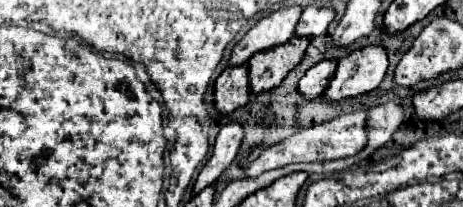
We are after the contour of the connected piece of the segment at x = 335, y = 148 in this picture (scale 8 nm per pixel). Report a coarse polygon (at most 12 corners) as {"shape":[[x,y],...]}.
{"shape":[[366,110],[304,128],[244,172],[326,162],[366,146]]}

